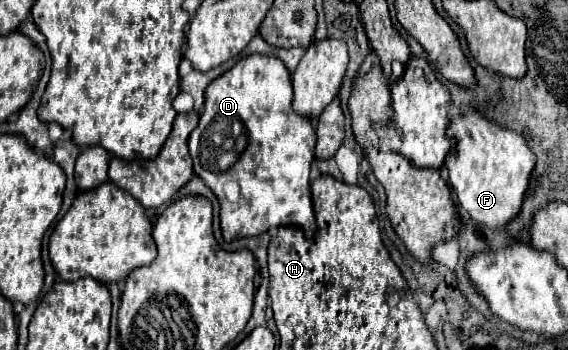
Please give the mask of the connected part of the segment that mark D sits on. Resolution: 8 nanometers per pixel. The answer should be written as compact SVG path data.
M249 55L249 57L243 57L241 61L237 61L227 73L223 73L223 77L217 77L209 87L207 87L207 93L205 93L205 109L201 113L201 119L199 119L199 125L197 129L191 133L189 137L189 153L193 157L193 171L205 181L205 185L217 195L219 199L219 205L221 205L221 211L219 211L219 217L221 217L221 231L223 231L223 239L227 243L231 243L233 239L239 239L239 237L253 237L253 235L259 235L259 233L265 233L269 231L271 227L279 227L279 225L299 225L303 227L303 233L307 237L313 237L317 233L317 227L315 227L315 215L313 215L313 199L311 199L311 179L309 179L309 171L311 171L311 163L315 161L315 127L311 123L309 117L303 117L303 115L297 115L292 109L293 88L292 79L289 69L283 65L283 61L279 61L277 57L271 57L271 55Z

